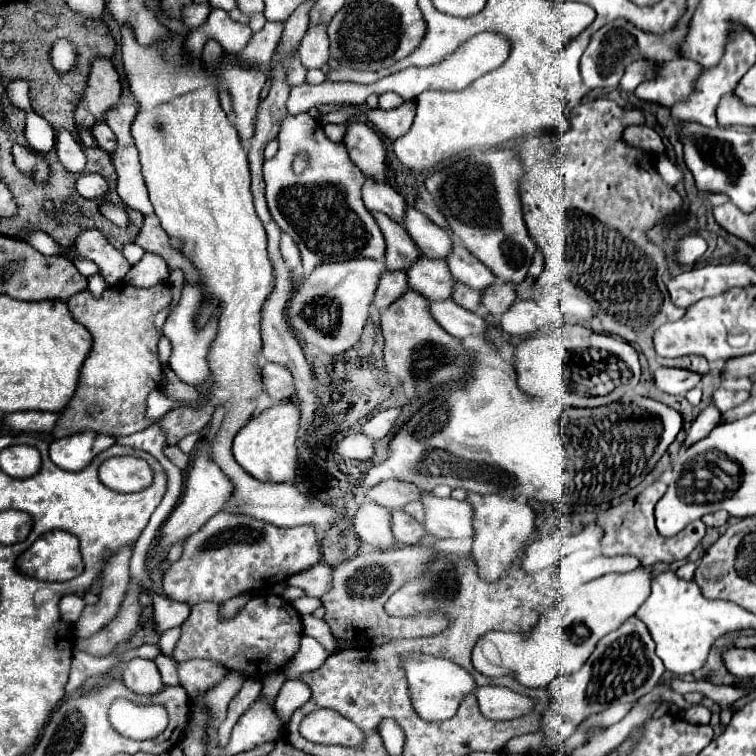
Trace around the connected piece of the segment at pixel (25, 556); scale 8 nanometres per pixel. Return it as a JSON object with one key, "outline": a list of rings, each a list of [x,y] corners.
{"outline":[[[63,530],[43,534],[19,556],[17,568],[25,576],[47,582],[71,580],[81,574],[79,540]]]}

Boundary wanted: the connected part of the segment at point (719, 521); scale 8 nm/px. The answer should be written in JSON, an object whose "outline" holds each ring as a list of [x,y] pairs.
{"outline":[[[723,510],[703,516],[703,522],[705,522],[705,526],[715,526],[715,528],[717,528],[717,526],[723,526],[727,520],[729,520],[729,514],[727,514],[727,512],[723,512]]]}

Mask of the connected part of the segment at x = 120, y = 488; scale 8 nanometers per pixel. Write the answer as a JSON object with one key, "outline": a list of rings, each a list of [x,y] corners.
{"outline":[[[117,456],[105,460],[99,468],[99,476],[103,484],[117,492],[139,492],[153,482],[151,466],[135,456]]]}

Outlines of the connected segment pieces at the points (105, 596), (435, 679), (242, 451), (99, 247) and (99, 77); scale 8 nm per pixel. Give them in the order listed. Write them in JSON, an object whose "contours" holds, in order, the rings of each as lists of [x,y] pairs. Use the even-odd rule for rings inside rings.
{"contours":[[[[123,548],[107,560],[103,568],[101,598],[97,606],[91,606],[93,610],[89,614],[83,614],[75,624],[79,638],[93,636],[117,616],[129,588],[129,558],[131,548]]],[[[413,652],[413,654],[403,654],[401,656],[401,666],[407,672],[407,678],[409,678],[411,686],[421,686],[421,718],[431,720],[431,722],[451,718],[457,712],[461,700],[469,692],[477,690],[475,680],[467,674],[467,670],[463,670],[461,666],[457,666],[451,660],[445,660],[445,658]],[[455,696],[457,696],[457,700],[451,700]]],[[[293,402],[277,404],[269,410],[263,410],[255,416],[233,440],[233,456],[243,466],[247,474],[259,482],[293,482],[299,474],[299,456],[297,456],[297,432],[299,432],[299,408]]],[[[85,230],[77,236],[75,244],[71,246],[73,256],[85,258],[95,262],[101,268],[101,274],[105,276],[107,284],[115,286],[123,280],[123,276],[129,272],[131,264],[125,260],[125,256],[113,248],[103,232],[99,230]]],[[[95,60],[91,64],[91,76],[87,84],[87,92],[75,110],[75,120],[79,128],[79,138],[83,146],[95,146],[95,138],[91,128],[97,122],[105,122],[107,110],[119,104],[121,96],[121,80],[111,60]]]]}

